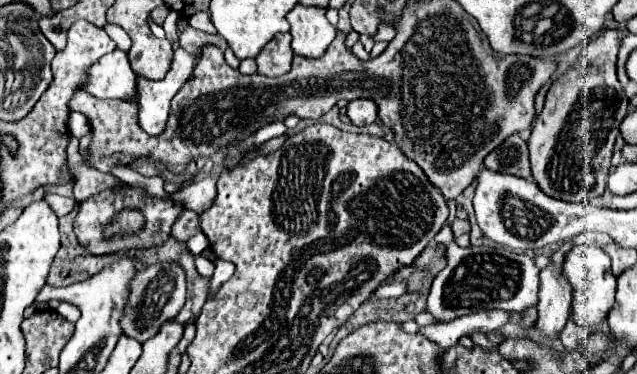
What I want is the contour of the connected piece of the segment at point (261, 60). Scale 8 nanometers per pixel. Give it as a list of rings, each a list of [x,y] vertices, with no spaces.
[[[282,33],[276,35],[256,57],[258,63],[258,73],[266,75],[266,77],[278,77],[290,71],[292,65],[292,49],[290,49],[290,33]]]

